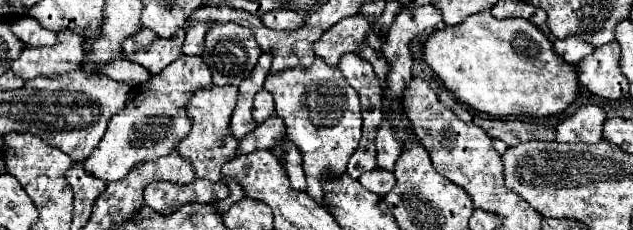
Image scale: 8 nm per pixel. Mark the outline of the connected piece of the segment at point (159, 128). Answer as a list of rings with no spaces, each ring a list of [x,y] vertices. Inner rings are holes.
[[[179,57],[175,63],[165,67],[159,75],[147,79],[147,83],[135,85],[127,97],[127,107],[111,119],[99,147],[83,161],[83,169],[101,181],[119,181],[135,163],[143,159],[159,159],[175,151],[179,139],[191,129],[191,119],[187,119],[185,105],[193,91],[199,87],[211,87],[211,71],[201,57]]]

